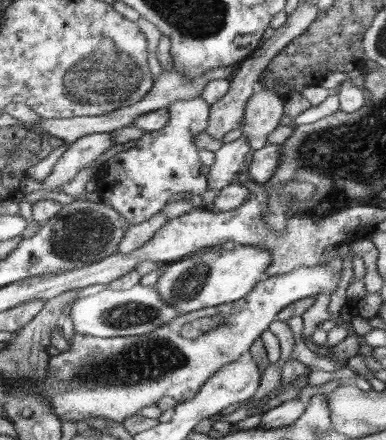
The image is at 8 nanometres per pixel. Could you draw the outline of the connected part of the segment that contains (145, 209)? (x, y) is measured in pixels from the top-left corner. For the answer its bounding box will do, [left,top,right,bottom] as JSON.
[92,95,217,225]

